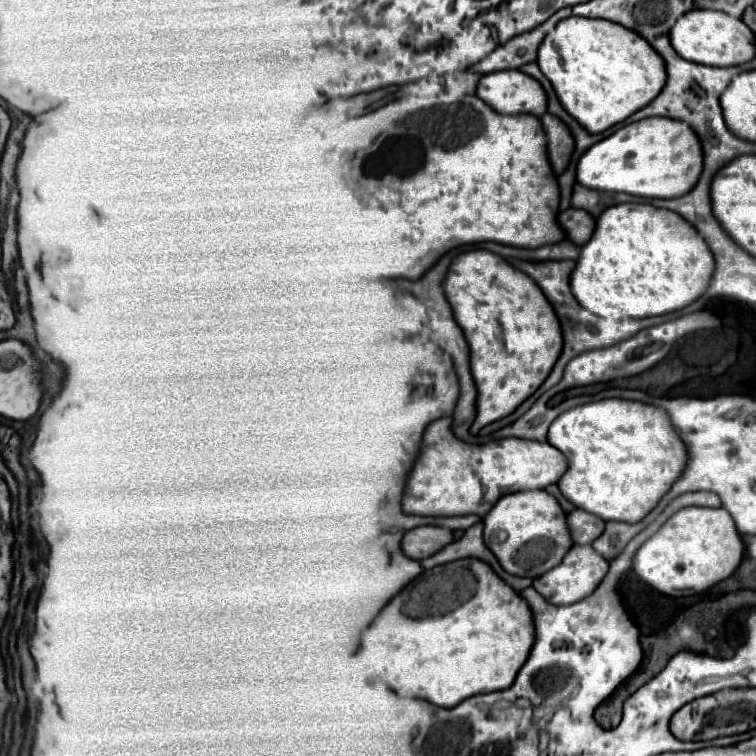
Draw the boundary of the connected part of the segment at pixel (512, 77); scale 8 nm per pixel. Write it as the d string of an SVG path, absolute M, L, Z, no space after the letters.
M496 71L484 75L478 83L476 95L484 99L494 111L514 115L514 113L530 113L530 115L544 115L548 97L542 85L518 71Z

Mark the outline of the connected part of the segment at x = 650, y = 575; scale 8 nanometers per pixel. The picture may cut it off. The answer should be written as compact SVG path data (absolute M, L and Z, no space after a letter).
M686 507L674 513L660 531L636 551L634 571L660 593L682 597L686 593L702 593L728 579L742 563L744 553L746 545L726 509Z

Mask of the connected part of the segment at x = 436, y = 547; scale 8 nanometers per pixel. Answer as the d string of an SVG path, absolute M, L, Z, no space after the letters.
M428 525L408 531L402 539L402 549L410 559L426 559L426 555L434 555L434 551L440 551L450 541L454 541L454 531Z

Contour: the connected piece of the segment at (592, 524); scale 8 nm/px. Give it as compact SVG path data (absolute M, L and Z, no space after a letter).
M574 509L568 515L568 527L572 531L572 539L574 543L592 543L594 539L598 539L598 535L602 535L604 531L604 521L598 519L596 515L590 515L588 511L582 509Z

